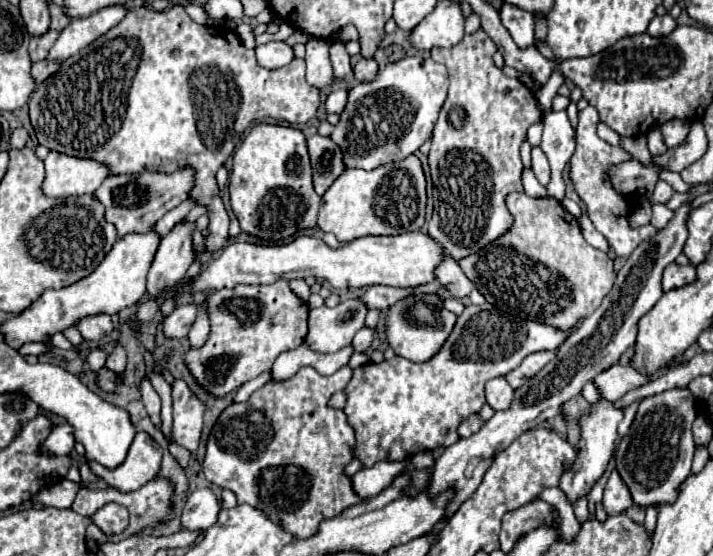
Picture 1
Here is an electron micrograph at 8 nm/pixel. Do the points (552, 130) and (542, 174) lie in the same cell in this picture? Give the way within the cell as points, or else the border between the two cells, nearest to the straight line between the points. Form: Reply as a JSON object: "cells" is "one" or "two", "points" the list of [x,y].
{"cells":"two","points":[[539,146],[541,147],[541,150],[545,153],[545,156],[547,157],[547,160],[550,164],[550,182],[547,184],[546,187]]}

